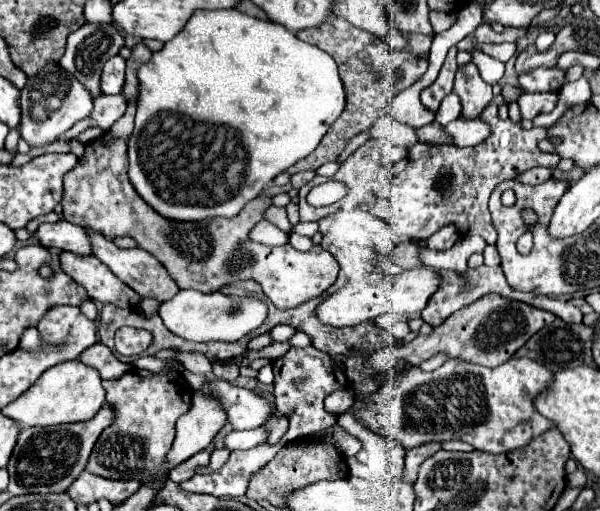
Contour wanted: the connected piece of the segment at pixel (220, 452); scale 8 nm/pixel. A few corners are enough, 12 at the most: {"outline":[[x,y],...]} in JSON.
{"outline":[[217,448],[211,454],[201,474],[211,474],[220,470],[227,462],[231,450]]}

